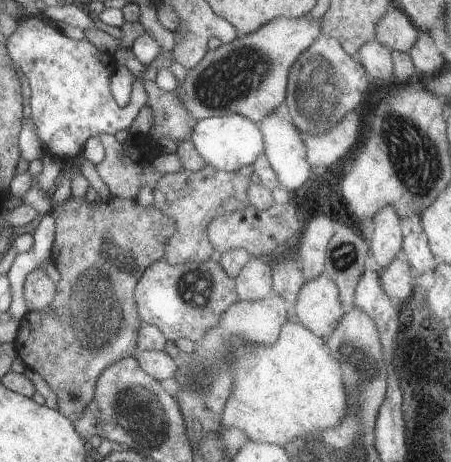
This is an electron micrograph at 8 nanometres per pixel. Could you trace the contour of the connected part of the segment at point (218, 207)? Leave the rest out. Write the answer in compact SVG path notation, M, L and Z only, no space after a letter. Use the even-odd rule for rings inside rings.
M253 164L234 170L222 171L207 165L201 170L187 170L178 173L165 173L157 188L152 192L157 208L176 222L177 230L166 242L165 260L170 265L208 261L214 251L208 238L209 223L218 216L231 214L251 206L248 199L248 188L251 175L255 172Z

